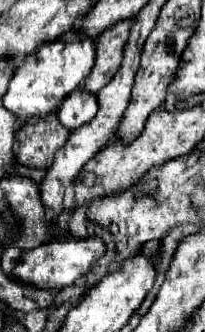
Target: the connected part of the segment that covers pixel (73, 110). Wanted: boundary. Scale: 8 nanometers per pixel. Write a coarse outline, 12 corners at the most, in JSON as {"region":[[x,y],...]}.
{"region":[[72,92],[60,104],[58,120],[74,132],[98,110],[96,96]]}

